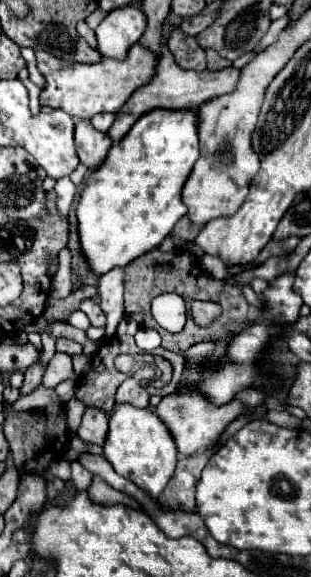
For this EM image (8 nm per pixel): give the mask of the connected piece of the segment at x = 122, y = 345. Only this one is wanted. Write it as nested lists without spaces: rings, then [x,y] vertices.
[[[115,335],[105,341],[93,357],[93,369],[81,377],[81,387],[77,387],[77,397],[91,407],[99,407],[111,413],[115,407],[115,391],[125,381],[125,375],[115,369],[115,357],[119,353],[141,353],[131,335]]]

